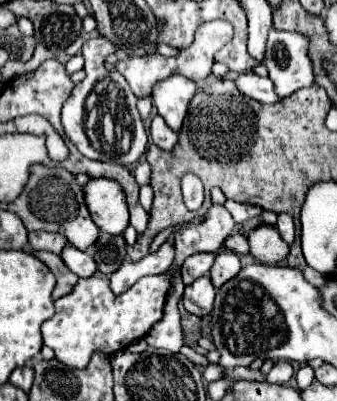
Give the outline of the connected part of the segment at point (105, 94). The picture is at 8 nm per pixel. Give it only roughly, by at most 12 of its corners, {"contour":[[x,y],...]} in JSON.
{"contour":[[83,43],[87,77],[61,121],[85,157],[127,167],[145,153],[137,97]]}

